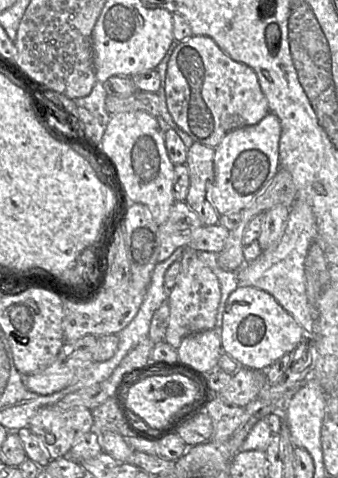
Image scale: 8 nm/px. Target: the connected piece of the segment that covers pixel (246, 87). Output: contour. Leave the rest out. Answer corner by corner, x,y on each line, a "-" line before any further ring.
194,35
173,43
167,64
164,94
167,109
179,128
188,134
194,143
211,148
216,148
229,132
255,125
270,113
256,73
246,64
233,60
208,36

